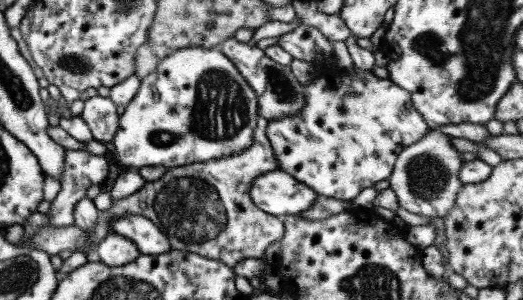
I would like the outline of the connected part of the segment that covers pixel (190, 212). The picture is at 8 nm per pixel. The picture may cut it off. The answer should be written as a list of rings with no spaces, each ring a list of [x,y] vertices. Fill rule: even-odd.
[[[261,117],[257,119],[257,129],[253,130],[252,142],[247,149],[241,152],[204,162],[167,168],[161,178],[144,183],[134,193],[115,201],[107,211],[99,213],[97,221],[95,221],[95,227],[91,231],[83,233],[79,227],[75,227],[73,224],[67,225],[67,227],[37,226],[36,233],[30,239],[26,242],[21,240],[16,245],[27,246],[33,251],[45,252],[48,256],[55,255],[63,249],[68,249],[70,252],[85,253],[91,244],[97,245],[107,235],[108,231],[111,233],[111,220],[113,218],[119,218],[123,214],[139,214],[145,216],[160,228],[161,233],[169,241],[171,250],[193,252],[201,257],[224,263],[230,268],[235,263],[239,263],[241,259],[259,259],[263,257],[265,249],[273,241],[280,241],[284,234],[283,220],[278,216],[269,215],[261,209],[257,209],[251,201],[251,197],[249,197],[249,186],[251,186],[253,178],[279,168],[277,158],[273,154],[273,148],[269,145],[269,138],[265,136],[267,122],[268,120],[261,119]]]

